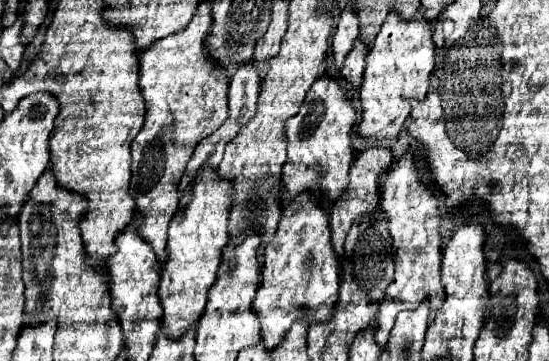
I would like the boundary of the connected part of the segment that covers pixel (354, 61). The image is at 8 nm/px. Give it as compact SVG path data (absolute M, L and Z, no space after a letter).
M355 40L353 50L347 54L345 58L345 66L341 70L341 76L353 86L359 88L361 86L361 78L363 78L363 70L365 70L365 56L367 56L367 48L363 44L363 40Z

